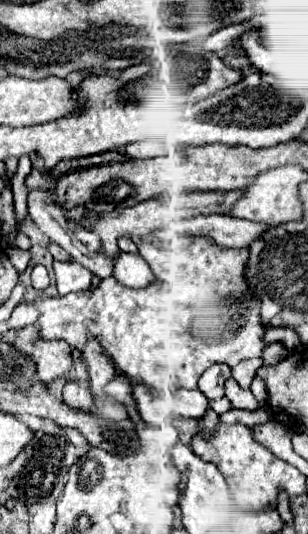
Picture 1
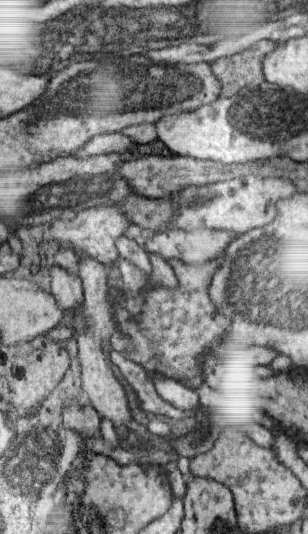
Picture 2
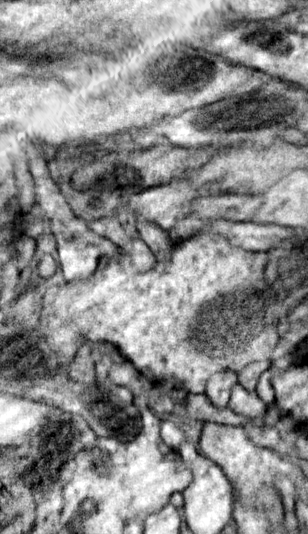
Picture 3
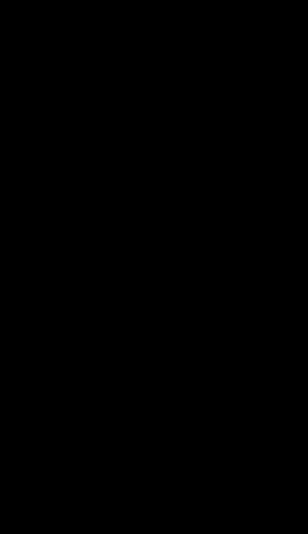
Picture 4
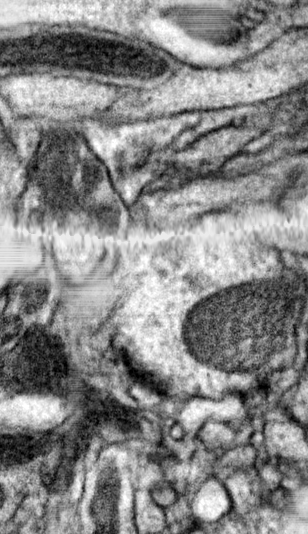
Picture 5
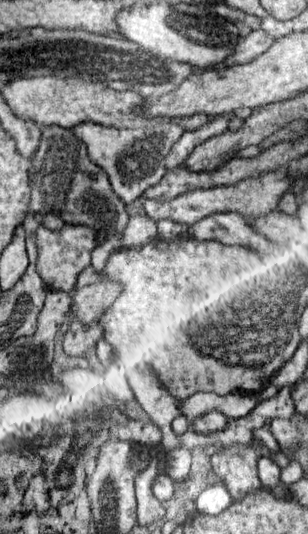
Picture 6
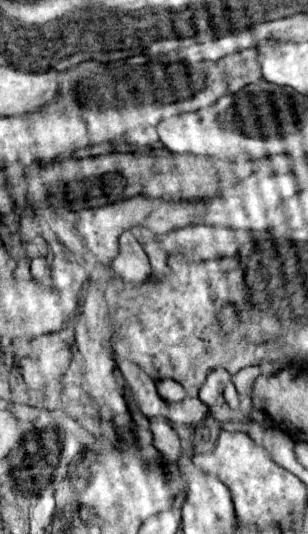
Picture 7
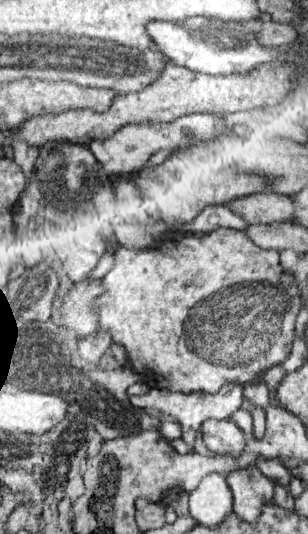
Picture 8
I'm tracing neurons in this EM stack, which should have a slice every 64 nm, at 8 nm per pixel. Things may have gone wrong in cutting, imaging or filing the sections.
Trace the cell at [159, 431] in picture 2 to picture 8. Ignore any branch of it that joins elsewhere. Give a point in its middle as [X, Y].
[171, 431]

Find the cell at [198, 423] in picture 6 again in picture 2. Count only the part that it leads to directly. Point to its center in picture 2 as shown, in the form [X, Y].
[268, 497]

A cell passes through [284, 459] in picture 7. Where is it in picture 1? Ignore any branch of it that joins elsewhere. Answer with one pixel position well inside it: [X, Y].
[275, 436]

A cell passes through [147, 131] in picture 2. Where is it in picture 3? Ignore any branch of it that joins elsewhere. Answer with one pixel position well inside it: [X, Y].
[151, 139]

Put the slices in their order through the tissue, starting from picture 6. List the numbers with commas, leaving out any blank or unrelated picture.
6, 5, 8, 3, 1, 7, 2

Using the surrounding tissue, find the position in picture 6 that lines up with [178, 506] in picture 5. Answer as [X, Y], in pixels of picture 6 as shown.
[178, 501]

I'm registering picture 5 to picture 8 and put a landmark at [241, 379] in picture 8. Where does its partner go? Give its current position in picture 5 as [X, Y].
[241, 382]

